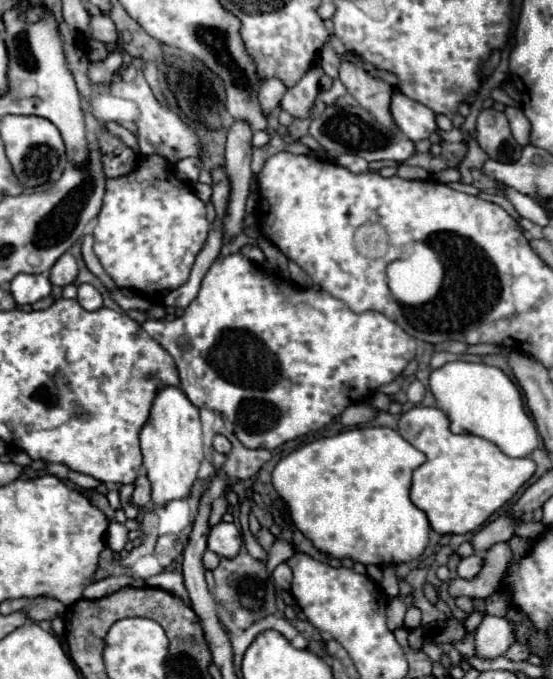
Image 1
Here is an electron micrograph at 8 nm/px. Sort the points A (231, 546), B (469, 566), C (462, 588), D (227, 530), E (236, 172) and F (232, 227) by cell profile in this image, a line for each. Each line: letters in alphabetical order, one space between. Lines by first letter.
A D
B
C
E F

